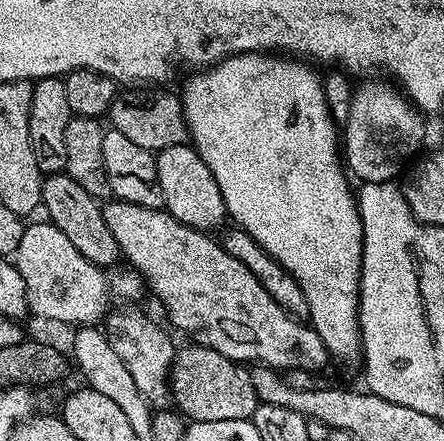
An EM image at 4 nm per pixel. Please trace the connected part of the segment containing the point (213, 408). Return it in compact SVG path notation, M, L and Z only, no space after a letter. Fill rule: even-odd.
M190 343L187 346L187 349L177 350L174 364L170 367L170 391L173 404L178 404L175 405L177 412L191 422L220 423L251 420L260 404L251 370L245 364L229 361L224 355L220 355L220 351L212 351L197 343Z

